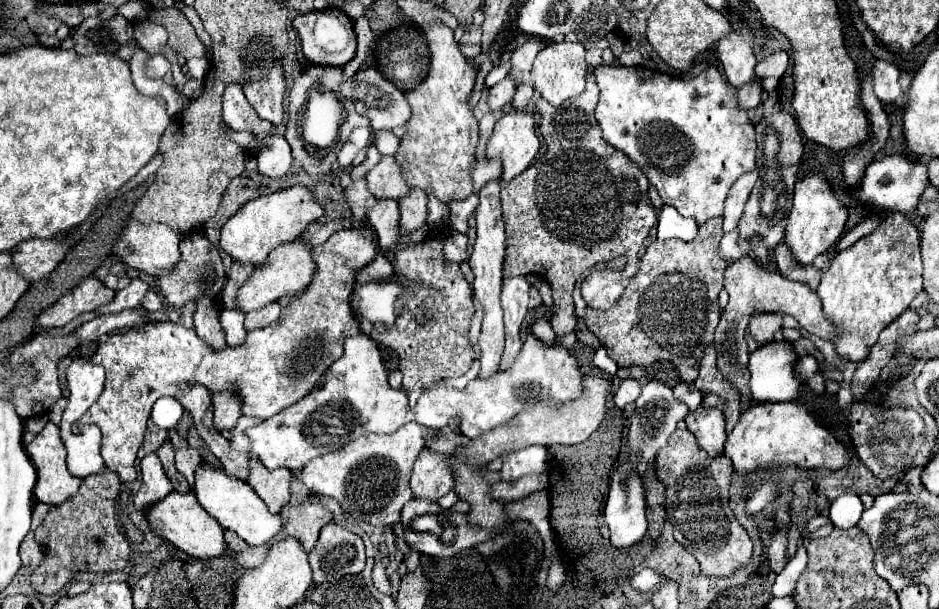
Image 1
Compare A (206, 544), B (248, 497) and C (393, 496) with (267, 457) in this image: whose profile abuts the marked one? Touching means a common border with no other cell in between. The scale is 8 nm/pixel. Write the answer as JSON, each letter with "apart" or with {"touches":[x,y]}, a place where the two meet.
{"A":"apart","B":"apart","C":{"touches":[353,441]}}

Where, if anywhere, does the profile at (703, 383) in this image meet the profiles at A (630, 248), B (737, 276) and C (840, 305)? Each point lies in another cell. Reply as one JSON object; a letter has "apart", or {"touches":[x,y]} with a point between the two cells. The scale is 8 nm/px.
{"A":"apart","B":{"touches":[726,376]},"C":"apart"}

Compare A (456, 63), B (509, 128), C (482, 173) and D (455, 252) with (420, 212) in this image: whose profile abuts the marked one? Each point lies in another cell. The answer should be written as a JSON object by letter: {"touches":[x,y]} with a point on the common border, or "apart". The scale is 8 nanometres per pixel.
{"A":{"touches":[420,188]},"B":"apart","C":"apart","D":"apart"}

